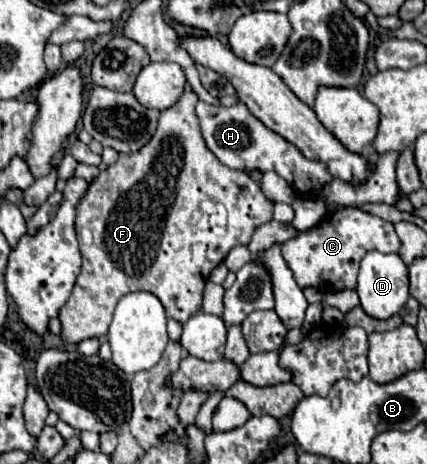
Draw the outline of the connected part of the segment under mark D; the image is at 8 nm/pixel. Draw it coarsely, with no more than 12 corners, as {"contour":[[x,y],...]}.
{"contour":[[368,252],[358,296],[368,316],[388,320],[408,300],[398,254]]}

